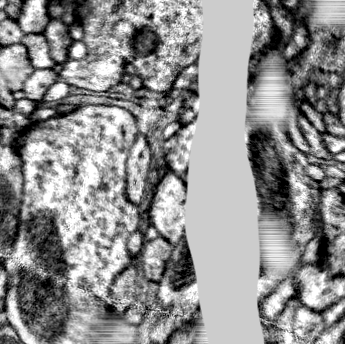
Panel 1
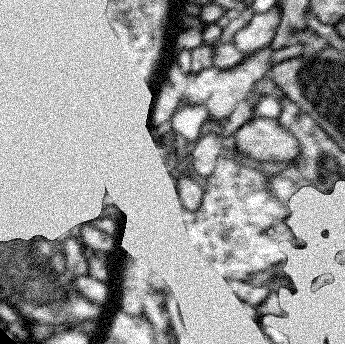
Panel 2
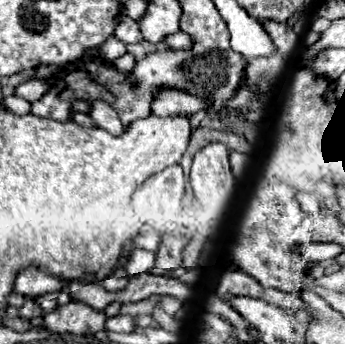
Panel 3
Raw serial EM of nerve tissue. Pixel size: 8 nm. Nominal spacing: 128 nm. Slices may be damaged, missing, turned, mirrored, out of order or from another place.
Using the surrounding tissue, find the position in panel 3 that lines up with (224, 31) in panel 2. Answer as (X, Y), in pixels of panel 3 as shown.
(123, 76)

